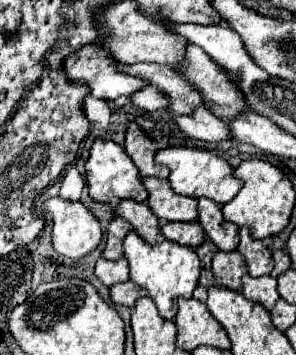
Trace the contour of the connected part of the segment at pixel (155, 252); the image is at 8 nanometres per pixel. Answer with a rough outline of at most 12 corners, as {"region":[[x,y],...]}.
{"region":[[124,239],[130,279],[174,319],[198,285],[196,251],[168,239]]}

